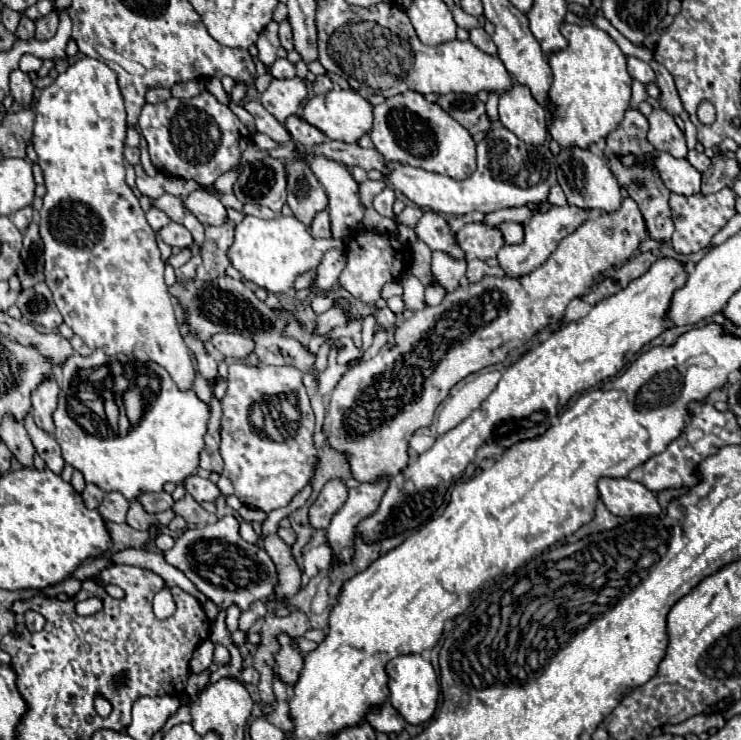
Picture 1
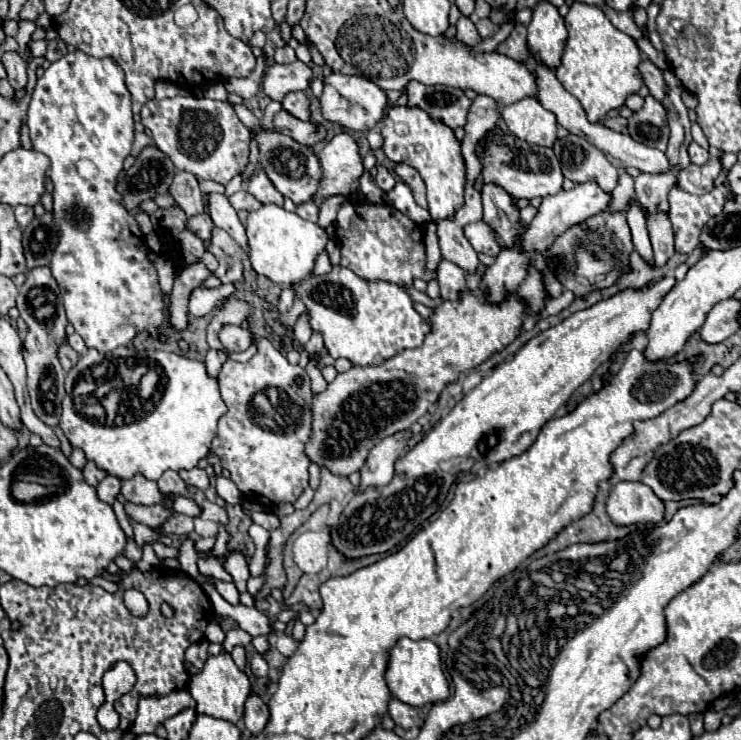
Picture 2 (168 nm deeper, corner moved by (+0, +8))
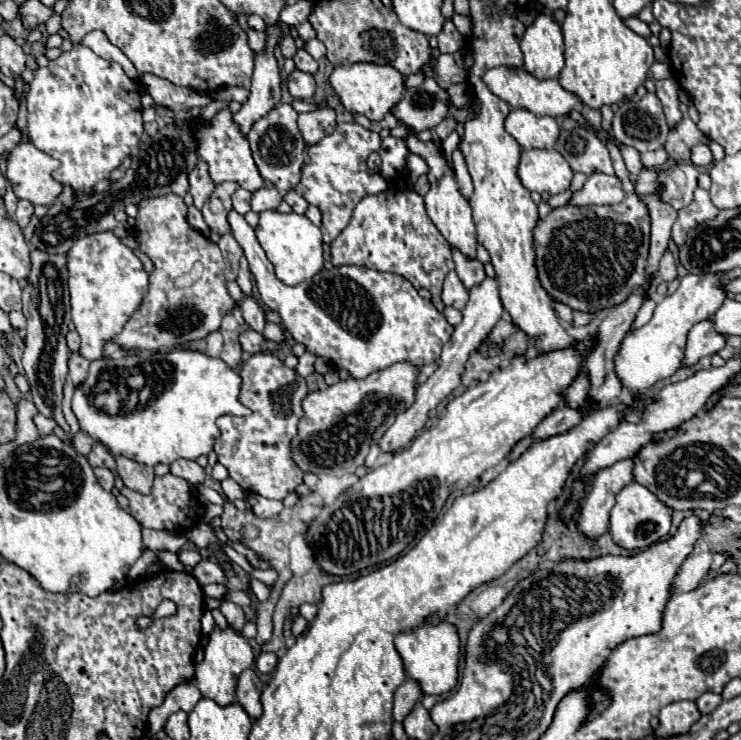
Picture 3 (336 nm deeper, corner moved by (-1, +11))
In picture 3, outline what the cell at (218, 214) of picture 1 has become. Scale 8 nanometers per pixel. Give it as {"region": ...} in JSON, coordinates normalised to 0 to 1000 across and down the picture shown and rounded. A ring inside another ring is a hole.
{"region":[[[313,284],[308,300],[313,319],[335,349],[354,408],[378,424],[381,441],[397,462],[410,465],[416,476],[437,484],[453,500],[467,500],[472,511],[491,511],[534,489],[553,489],[570,497],[594,484],[594,473],[607,459],[613,441],[545,373],[486,359],[456,359],[435,365],[402,386],[386,386],[372,376],[370,359],[329,292]]]}

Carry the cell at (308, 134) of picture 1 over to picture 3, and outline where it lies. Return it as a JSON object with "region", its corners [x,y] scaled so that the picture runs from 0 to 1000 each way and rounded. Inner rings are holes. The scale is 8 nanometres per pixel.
{"region":[[[397,95],[391,103],[389,103],[389,122],[397,132],[408,132],[408,135],[418,135],[424,130],[424,103],[416,100],[416,97],[405,97],[405,95]]]}

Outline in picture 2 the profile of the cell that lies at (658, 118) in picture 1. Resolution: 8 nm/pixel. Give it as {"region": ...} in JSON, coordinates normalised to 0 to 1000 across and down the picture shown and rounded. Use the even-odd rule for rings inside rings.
{"region":[[[873,128],[865,150],[849,158],[849,182],[873,199],[884,199],[889,204],[900,201],[903,188],[900,153],[881,128]]]}

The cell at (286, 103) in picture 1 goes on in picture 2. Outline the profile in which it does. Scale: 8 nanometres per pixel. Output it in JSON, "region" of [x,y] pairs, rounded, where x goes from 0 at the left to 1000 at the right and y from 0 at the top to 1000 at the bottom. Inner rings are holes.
{"region":[[[401,82],[390,88],[366,88],[358,93],[355,123],[368,136],[382,136],[393,123],[412,123],[420,112],[417,88]]]}

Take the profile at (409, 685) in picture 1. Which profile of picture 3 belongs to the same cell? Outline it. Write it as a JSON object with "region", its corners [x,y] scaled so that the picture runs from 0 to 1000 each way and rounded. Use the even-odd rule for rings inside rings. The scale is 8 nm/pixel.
{"region":[[[575,838],[561,851],[537,857],[532,870],[537,884],[543,886],[551,916],[564,919],[572,938],[602,938],[615,927],[621,900],[621,859],[613,843],[607,843],[605,838],[594,838],[591,843]]]}

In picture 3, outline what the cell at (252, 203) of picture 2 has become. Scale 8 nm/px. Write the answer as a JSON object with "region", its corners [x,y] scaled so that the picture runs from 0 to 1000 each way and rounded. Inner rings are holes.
{"region":[[[321,254],[321,257],[313,262],[316,284],[318,284],[321,289],[332,289],[332,286],[337,286],[337,268],[340,268],[340,262],[337,262],[335,257]]]}

